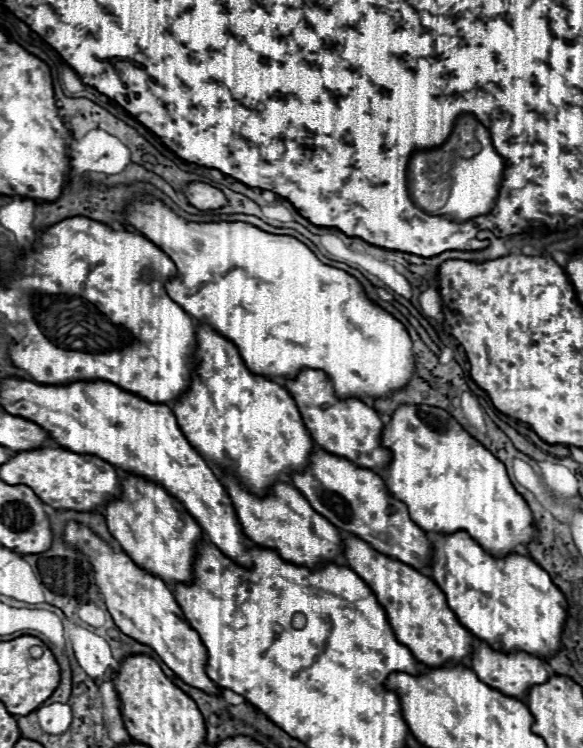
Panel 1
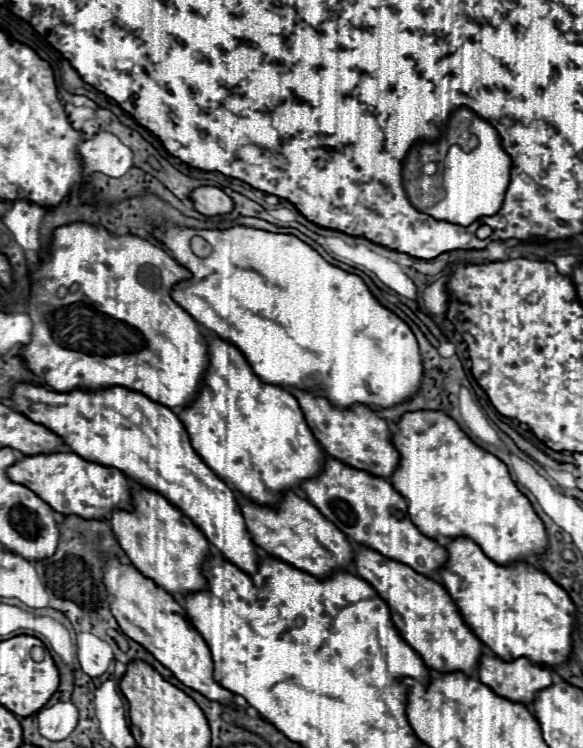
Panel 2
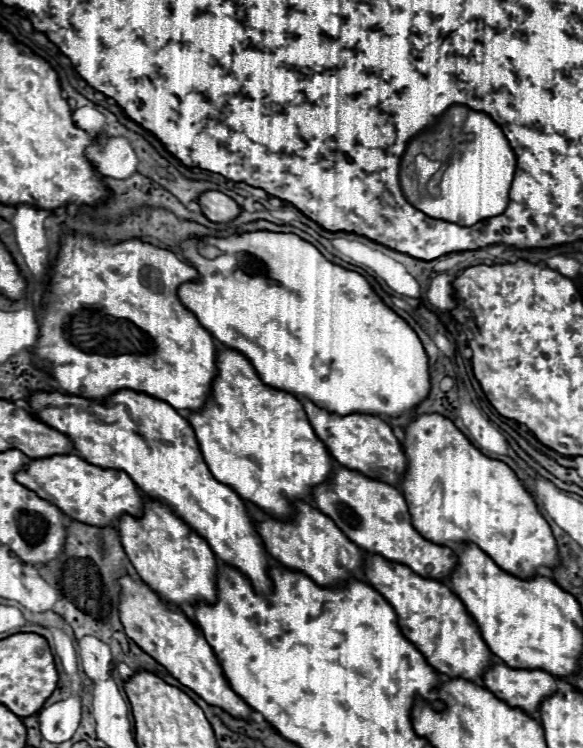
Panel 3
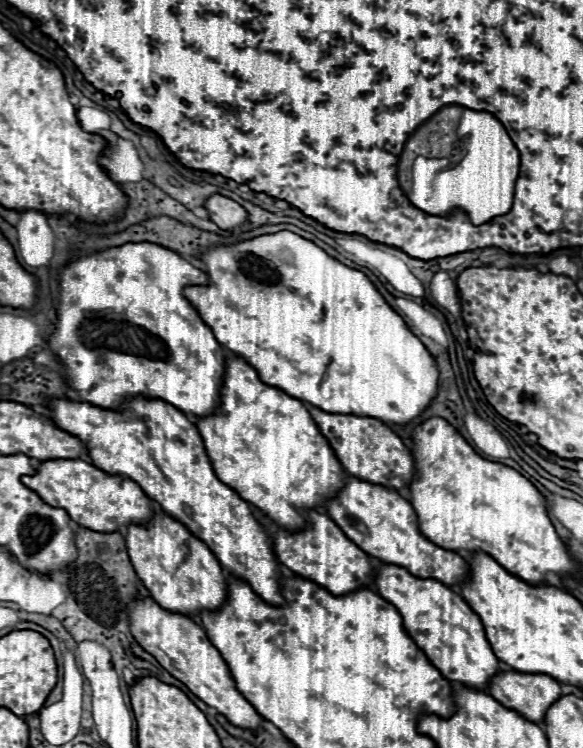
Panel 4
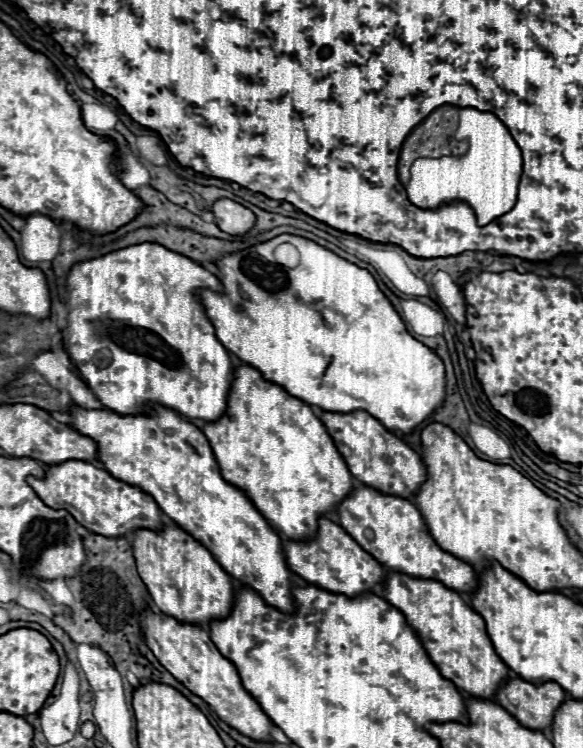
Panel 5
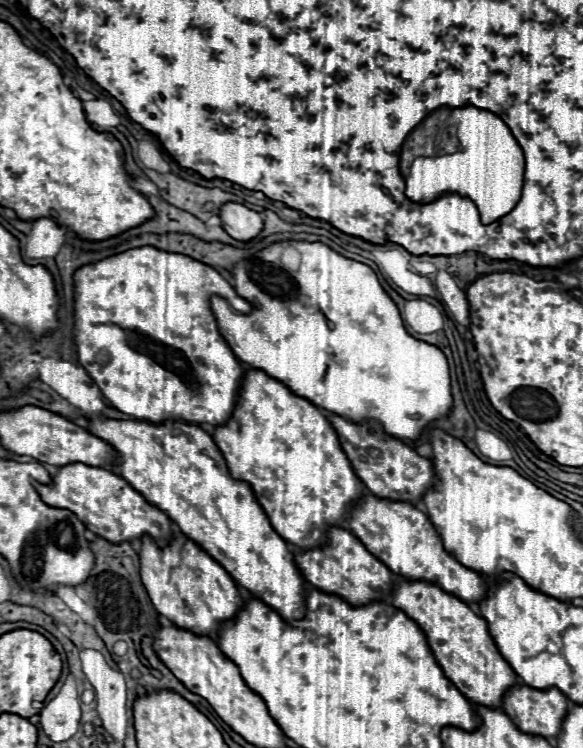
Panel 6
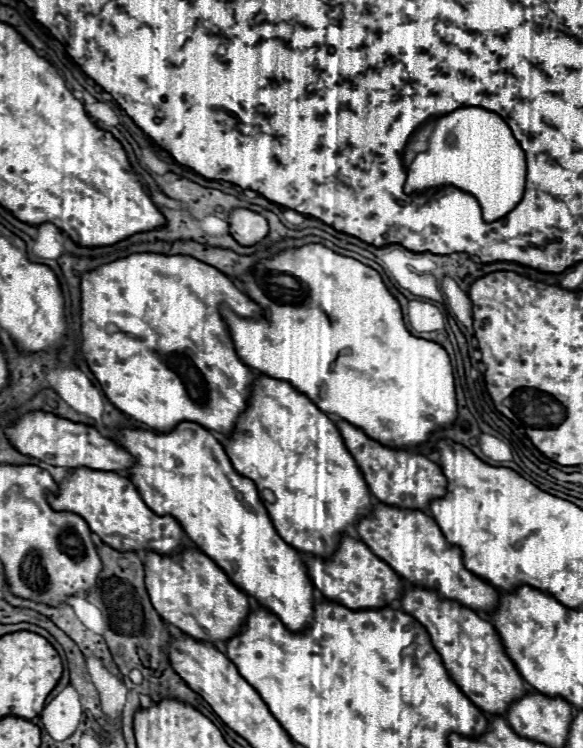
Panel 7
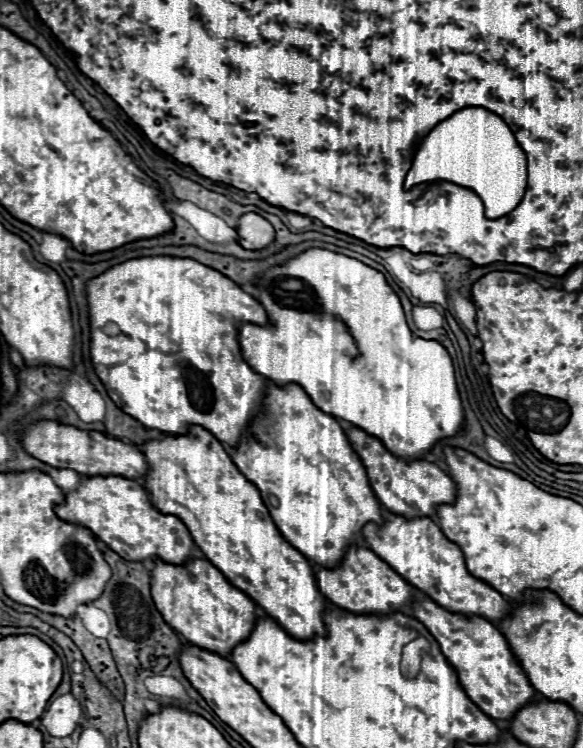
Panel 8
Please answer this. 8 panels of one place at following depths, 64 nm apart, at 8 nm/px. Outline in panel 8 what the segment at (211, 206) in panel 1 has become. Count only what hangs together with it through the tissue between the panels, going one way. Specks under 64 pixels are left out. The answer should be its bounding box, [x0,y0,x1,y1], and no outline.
[238,212,276,250]

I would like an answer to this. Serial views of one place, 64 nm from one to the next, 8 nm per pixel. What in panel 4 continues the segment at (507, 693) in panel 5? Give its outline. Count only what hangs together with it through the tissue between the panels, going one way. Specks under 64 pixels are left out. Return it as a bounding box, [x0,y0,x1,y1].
[490,672,562,724]

